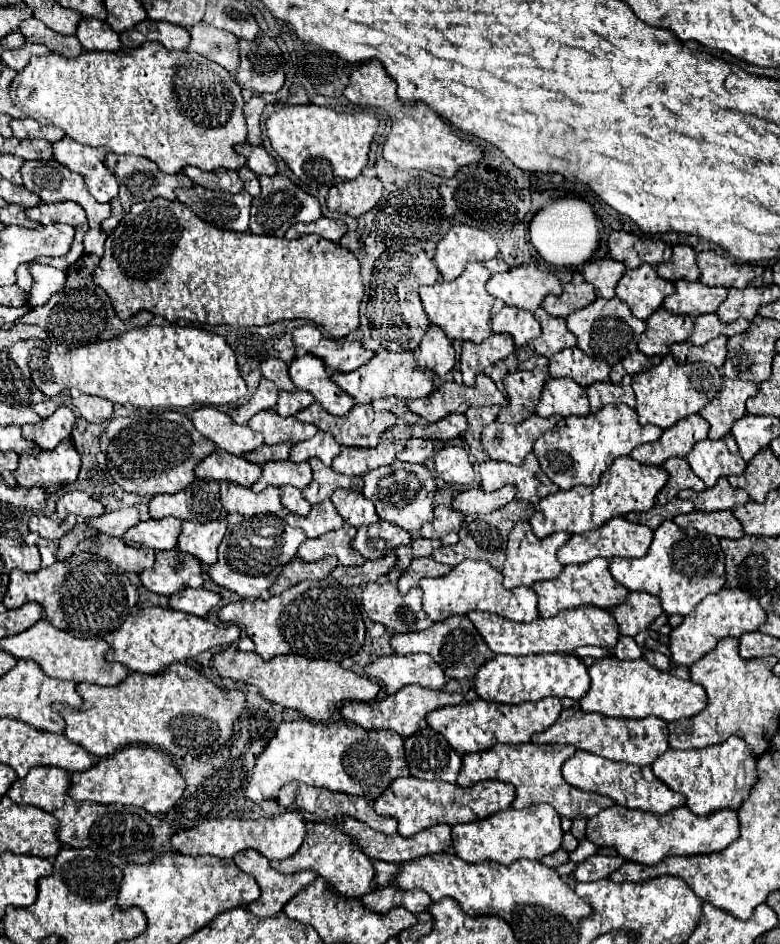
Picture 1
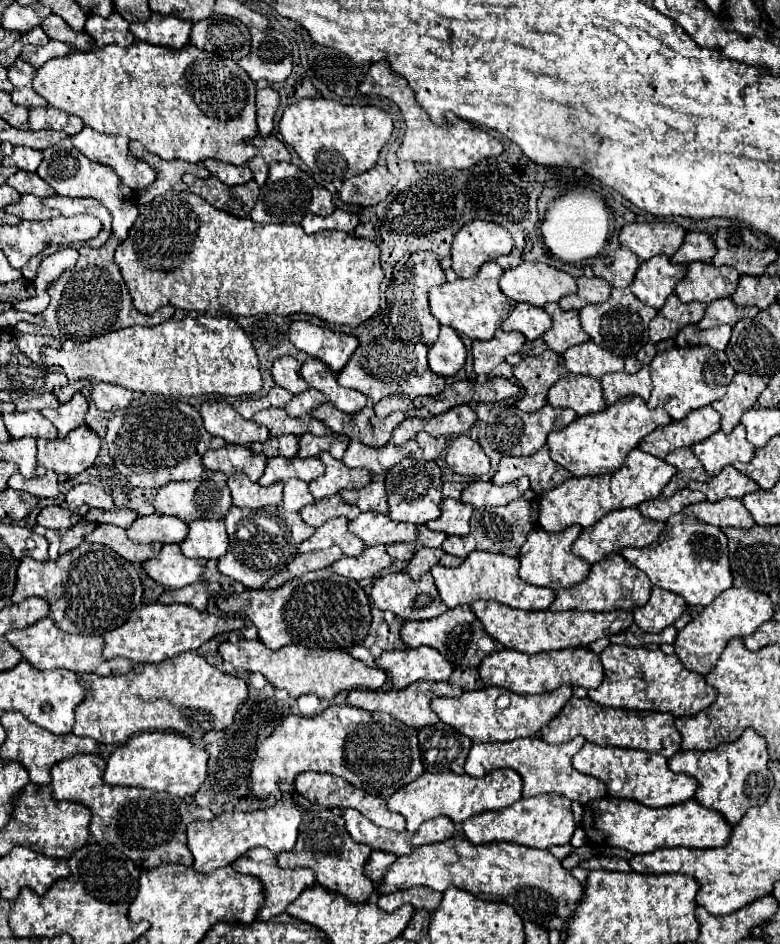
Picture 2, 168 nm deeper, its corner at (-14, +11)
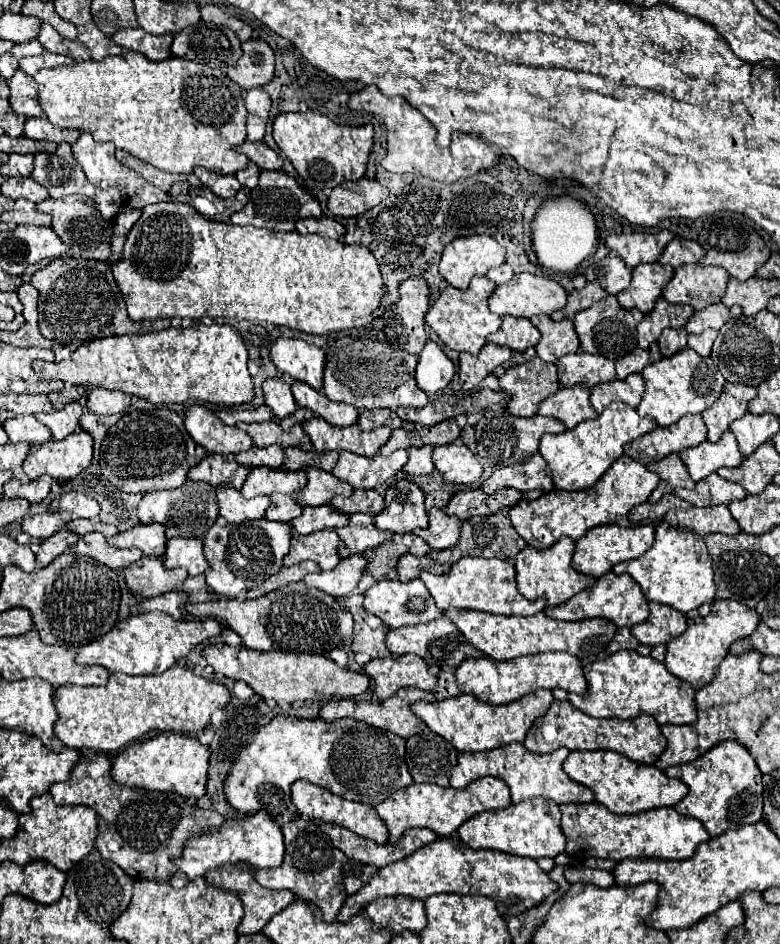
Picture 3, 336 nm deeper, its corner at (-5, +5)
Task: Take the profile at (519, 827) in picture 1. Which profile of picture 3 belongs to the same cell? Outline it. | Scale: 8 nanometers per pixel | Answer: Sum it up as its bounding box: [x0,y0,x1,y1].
[459,798,565,858]

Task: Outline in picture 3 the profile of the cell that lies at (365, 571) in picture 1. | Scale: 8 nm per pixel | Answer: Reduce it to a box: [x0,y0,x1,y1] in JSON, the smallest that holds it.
[303,554,367,598]

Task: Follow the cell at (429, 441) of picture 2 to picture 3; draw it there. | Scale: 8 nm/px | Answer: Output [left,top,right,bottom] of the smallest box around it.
[403,446,433,476]

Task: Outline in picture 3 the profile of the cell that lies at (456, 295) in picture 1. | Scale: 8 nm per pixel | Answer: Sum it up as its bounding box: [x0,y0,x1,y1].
[425,276,501,354]

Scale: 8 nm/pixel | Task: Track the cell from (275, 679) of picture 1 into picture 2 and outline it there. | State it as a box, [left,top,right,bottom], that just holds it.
[218,638,386,700]

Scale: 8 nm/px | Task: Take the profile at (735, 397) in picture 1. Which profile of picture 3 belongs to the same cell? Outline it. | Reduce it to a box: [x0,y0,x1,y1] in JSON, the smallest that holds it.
[701,384,757,442]

